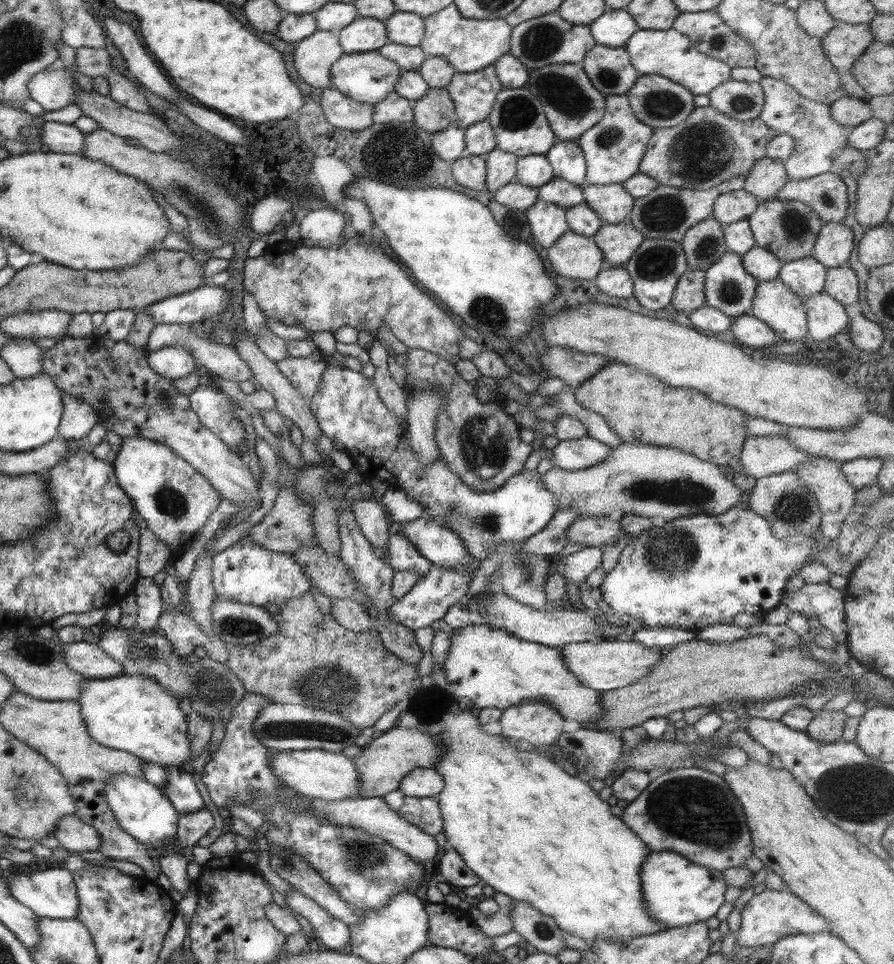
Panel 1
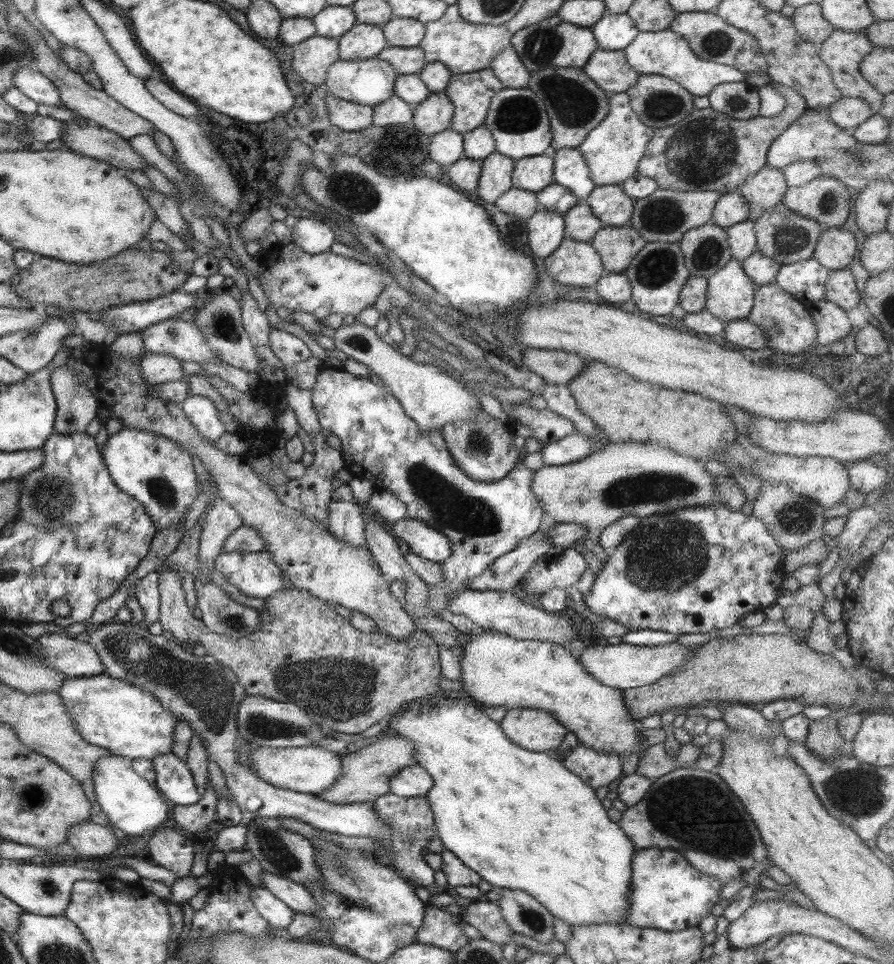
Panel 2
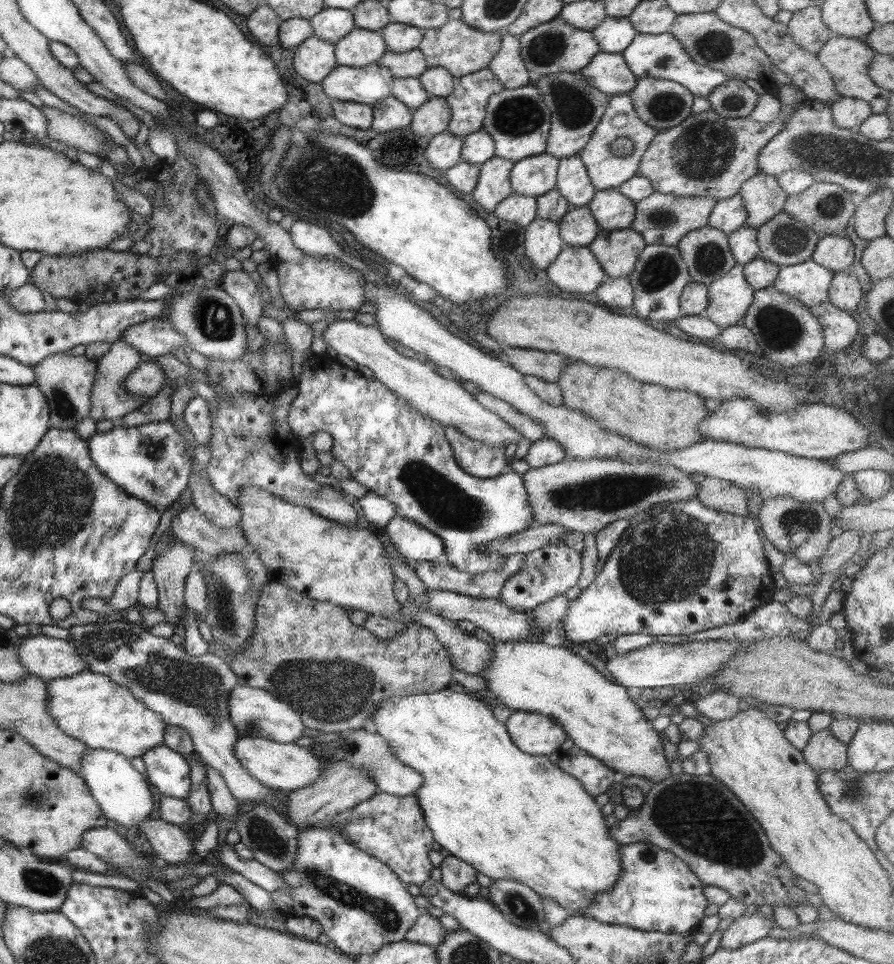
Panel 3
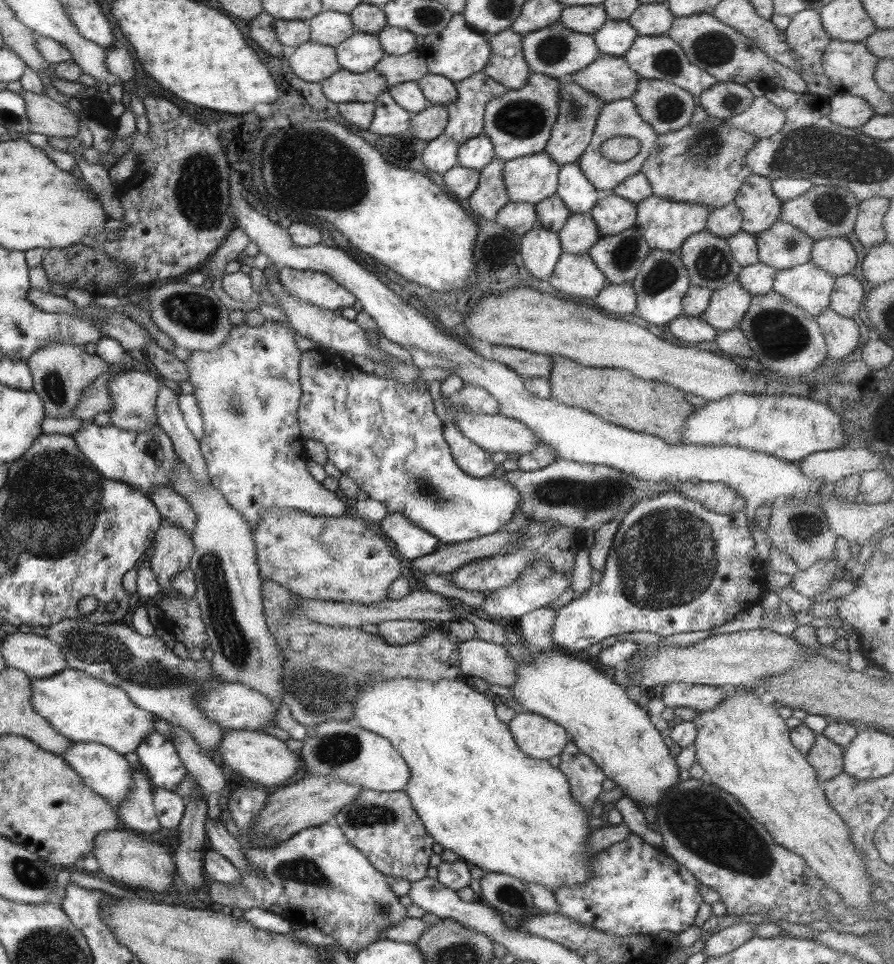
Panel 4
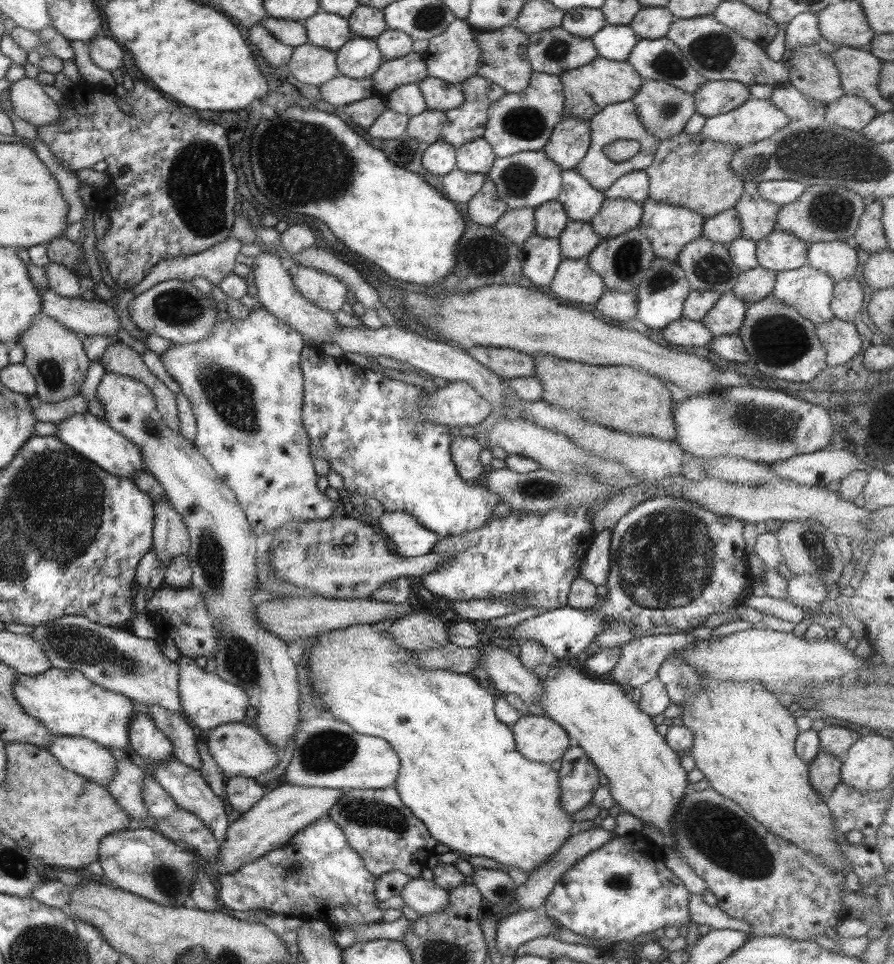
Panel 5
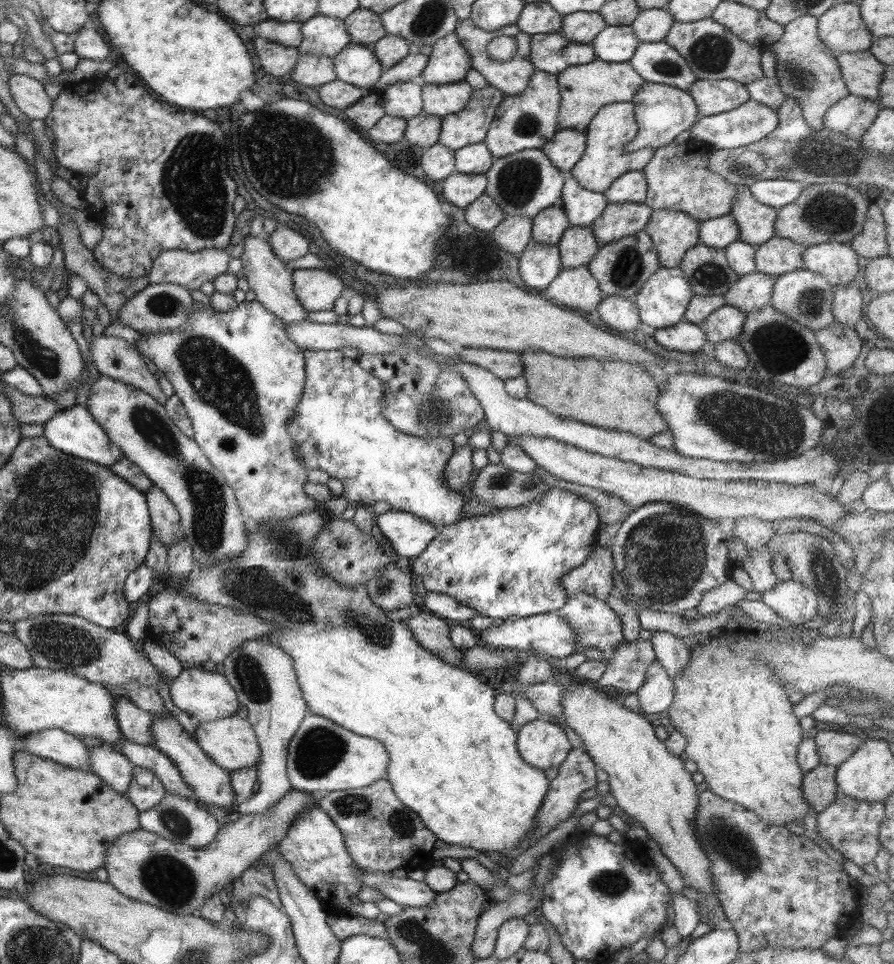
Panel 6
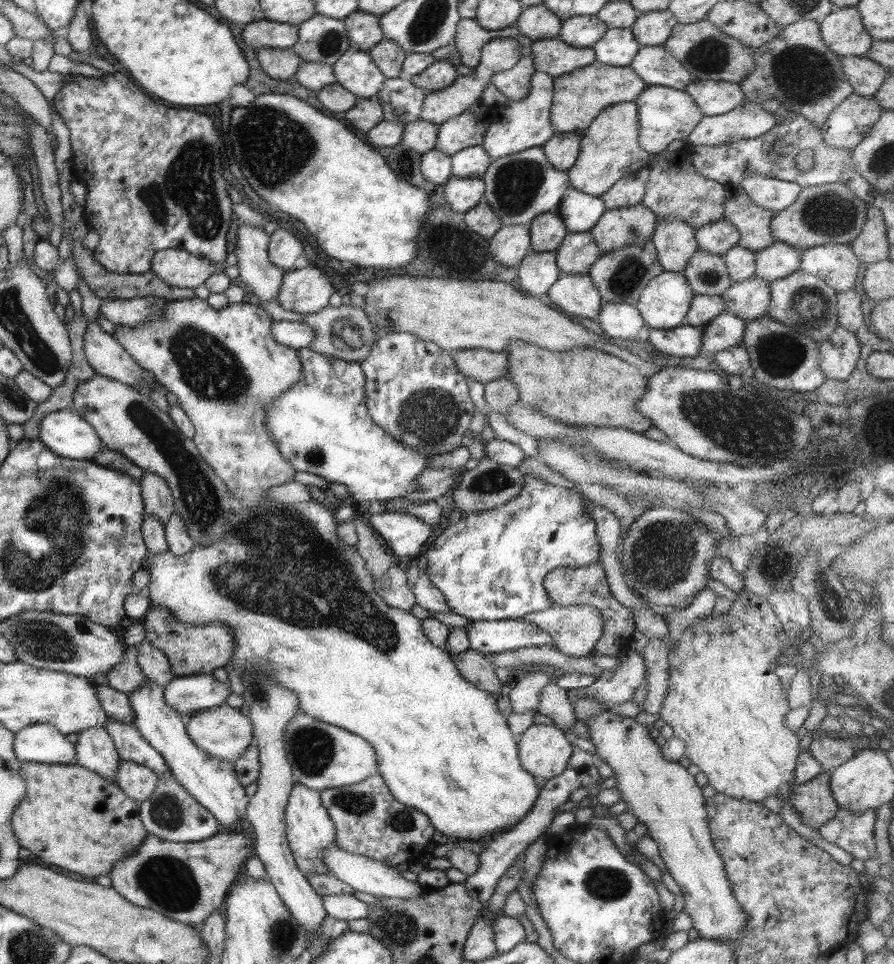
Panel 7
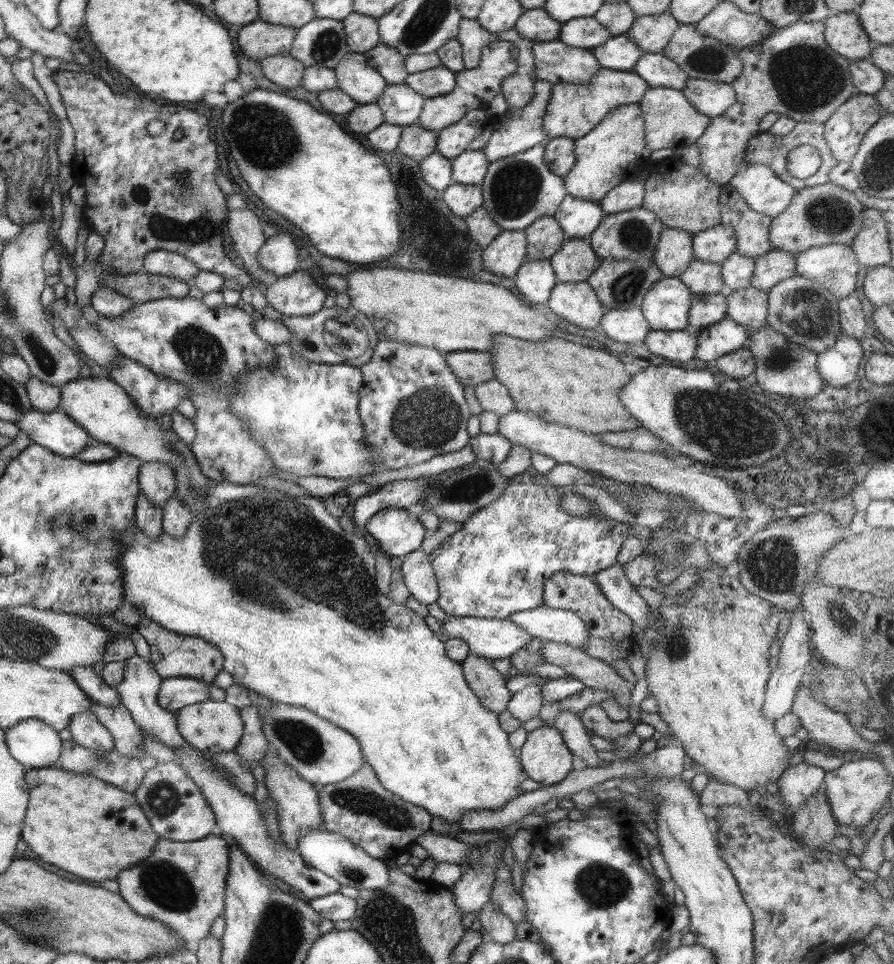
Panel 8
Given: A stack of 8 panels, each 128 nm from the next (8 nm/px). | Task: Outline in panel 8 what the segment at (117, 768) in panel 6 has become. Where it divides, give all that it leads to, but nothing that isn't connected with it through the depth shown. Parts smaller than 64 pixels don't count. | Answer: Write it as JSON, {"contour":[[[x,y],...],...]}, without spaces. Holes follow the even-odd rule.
{"contour":[[[91,711],[78,712],[73,715],[66,728],[71,735],[70,739],[83,748],[99,754],[114,749],[110,732]]]}

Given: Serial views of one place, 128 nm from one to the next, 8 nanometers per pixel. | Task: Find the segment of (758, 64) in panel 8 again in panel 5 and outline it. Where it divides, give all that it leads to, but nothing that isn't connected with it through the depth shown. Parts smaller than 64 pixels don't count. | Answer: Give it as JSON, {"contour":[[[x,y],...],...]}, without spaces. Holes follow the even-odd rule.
{"contour":[[[807,12],[797,14],[784,28],[784,53],[779,60],[789,72],[788,84],[794,86],[805,98],[810,98],[815,102],[825,104],[825,106],[837,100],[840,96],[843,96],[844,92],[841,86],[840,76],[831,56],[835,49],[835,46],[829,44],[820,35],[816,15]]]}

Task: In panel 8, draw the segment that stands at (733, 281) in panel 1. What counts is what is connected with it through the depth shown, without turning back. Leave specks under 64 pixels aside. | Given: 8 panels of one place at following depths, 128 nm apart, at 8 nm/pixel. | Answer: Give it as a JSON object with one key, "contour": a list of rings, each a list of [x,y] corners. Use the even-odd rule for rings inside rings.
{"contour":[[[728,317],[721,322],[699,328],[695,335],[695,358],[705,364],[743,348],[749,340],[746,330]]]}

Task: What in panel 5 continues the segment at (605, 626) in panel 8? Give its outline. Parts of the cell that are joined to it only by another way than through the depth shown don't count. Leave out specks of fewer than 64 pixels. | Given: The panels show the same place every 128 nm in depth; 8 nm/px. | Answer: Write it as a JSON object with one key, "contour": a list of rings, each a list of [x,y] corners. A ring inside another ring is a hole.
{"contour":[[[611,528],[596,533],[579,565],[578,576],[593,586],[606,584],[611,564],[609,557],[610,538]]]}

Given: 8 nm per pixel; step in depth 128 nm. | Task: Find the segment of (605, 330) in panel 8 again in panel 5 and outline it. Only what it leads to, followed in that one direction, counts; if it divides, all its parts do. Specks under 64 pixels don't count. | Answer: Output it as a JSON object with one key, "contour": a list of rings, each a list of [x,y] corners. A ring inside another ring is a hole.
{"contour":[[[607,290],[594,305],[603,316],[607,316],[615,322],[631,321],[637,312],[636,293],[635,290],[629,292]]]}

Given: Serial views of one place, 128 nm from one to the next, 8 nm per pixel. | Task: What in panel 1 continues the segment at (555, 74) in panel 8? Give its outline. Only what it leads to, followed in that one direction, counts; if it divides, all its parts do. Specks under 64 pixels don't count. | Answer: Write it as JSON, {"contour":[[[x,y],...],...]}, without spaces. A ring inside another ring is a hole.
{"contour":[[[555,13],[517,24],[510,33],[508,52],[529,72],[548,64],[581,63],[585,53],[596,45],[587,25],[571,25]]]}

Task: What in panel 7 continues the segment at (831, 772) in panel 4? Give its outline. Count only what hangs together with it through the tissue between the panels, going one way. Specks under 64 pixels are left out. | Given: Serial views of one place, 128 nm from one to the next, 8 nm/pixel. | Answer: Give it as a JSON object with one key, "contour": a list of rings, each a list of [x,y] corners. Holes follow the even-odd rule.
{"contour":[[[823,770],[822,773],[813,780],[805,784],[792,785],[789,802],[797,811],[800,821],[818,830],[838,809],[837,803],[833,800],[828,782],[829,771]]]}

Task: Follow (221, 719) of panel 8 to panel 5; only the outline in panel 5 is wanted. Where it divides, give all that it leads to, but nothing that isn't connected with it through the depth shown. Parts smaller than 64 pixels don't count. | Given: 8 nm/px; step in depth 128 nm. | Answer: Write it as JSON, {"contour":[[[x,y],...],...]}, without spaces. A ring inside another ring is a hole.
{"contour":[[[242,722],[218,724],[204,734],[208,752],[225,777],[241,775],[255,779],[259,774],[263,774],[267,770],[271,771],[277,765],[281,756],[277,753],[279,750],[271,746],[256,729],[243,725]]]}

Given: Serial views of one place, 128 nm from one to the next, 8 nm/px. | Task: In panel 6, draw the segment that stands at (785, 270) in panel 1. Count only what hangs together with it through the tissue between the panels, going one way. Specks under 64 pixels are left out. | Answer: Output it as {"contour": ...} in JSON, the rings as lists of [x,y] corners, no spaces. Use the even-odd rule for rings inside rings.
{"contour":[[[801,268],[775,277],[769,303],[777,312],[815,333],[834,321],[832,294],[833,286],[823,275]]]}

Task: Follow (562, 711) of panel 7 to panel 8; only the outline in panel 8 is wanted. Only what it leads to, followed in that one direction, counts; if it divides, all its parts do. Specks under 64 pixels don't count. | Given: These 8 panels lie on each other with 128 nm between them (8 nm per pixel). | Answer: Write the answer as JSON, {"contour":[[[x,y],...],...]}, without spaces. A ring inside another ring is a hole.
{"contour":[[[558,712],[554,727],[561,735],[569,752],[581,758],[586,767],[597,767],[601,763],[601,760],[597,758],[595,747],[589,742],[590,733],[576,713]]]}

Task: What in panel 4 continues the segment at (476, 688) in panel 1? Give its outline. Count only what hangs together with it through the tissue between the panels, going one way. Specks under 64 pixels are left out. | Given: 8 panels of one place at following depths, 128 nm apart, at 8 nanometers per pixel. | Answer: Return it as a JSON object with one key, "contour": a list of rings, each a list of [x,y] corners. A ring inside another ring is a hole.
{"contour":[[[553,648],[550,655],[537,653],[533,663],[516,662],[517,678],[509,690],[514,699],[521,704],[527,713],[533,713],[565,729],[569,742],[573,743],[585,756],[588,756],[605,775],[619,786],[622,796],[632,800],[639,809],[643,806],[656,806],[660,798],[681,777],[682,770],[676,765],[676,759],[671,756],[663,743],[663,735],[653,727],[654,720],[627,697],[624,687],[612,681],[608,674],[603,675],[585,661],[569,658]]]}

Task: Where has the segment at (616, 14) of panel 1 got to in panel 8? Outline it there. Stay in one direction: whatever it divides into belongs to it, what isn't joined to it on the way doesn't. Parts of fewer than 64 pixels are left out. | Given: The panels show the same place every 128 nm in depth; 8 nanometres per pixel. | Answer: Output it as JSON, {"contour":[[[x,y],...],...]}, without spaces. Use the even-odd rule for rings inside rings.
{"contour":[[[625,34],[609,37],[603,44],[589,50],[601,68],[617,72],[629,72],[641,55],[640,48]]]}

